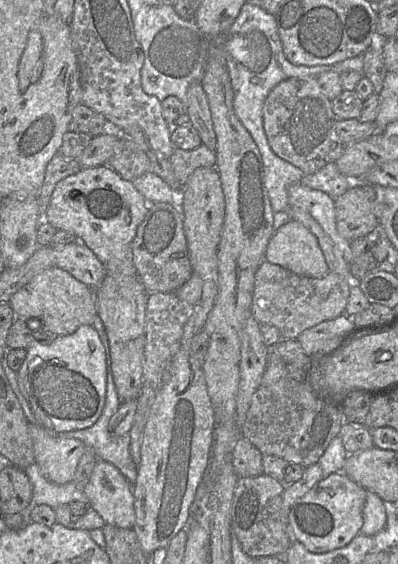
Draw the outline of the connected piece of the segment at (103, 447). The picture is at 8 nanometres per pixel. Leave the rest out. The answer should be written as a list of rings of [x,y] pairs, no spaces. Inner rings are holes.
[[[98,315],[94,317],[91,326],[98,332],[101,342],[105,349],[106,367],[107,367],[107,390],[106,390],[105,405],[100,417],[98,418],[98,420],[93,426],[83,430],[68,432],[59,435],[67,436],[69,438],[82,441],[88,447],[88,449],[90,449],[94,453],[97,461],[105,461],[114,465],[116,468],[119,469],[119,471],[126,478],[128,483],[134,486],[137,478],[138,467],[133,462],[130,455],[130,442],[131,442],[130,433],[117,438],[110,437],[108,433],[108,424],[110,422],[110,419],[118,411],[121,405],[114,382],[113,372],[112,372],[110,345],[108,342],[108,336],[104,329],[104,325]]]

